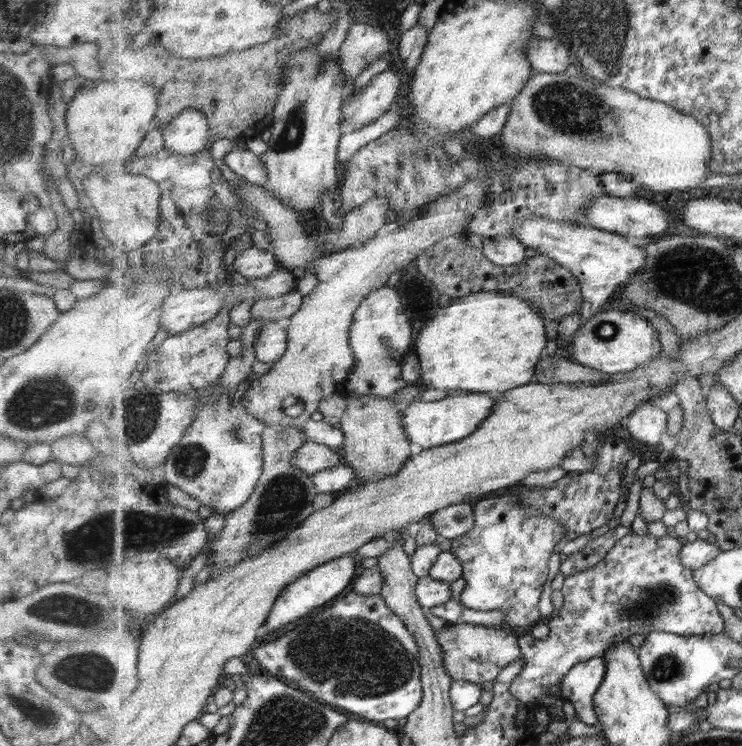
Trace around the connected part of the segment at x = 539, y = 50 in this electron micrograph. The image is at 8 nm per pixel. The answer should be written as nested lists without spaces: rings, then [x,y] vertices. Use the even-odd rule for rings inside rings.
[[[535,38],[527,49],[532,69],[544,74],[560,74],[565,72],[575,60],[571,50],[557,40]]]

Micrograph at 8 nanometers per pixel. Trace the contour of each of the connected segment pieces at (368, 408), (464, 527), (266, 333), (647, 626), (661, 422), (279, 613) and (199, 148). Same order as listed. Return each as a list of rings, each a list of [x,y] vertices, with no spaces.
[[[375,394],[349,396],[345,414],[341,416],[345,442],[340,451],[346,464],[355,469],[359,486],[386,480],[403,470],[411,458],[411,439],[403,427],[403,410],[397,407],[393,397]]]
[[[466,503],[436,511],[429,520],[434,523],[441,539],[448,539],[451,542],[462,538],[476,526],[474,506]]]
[[[268,321],[255,339],[255,354],[261,362],[276,363],[288,349],[288,330],[279,322]]]
[[[632,532],[619,540],[602,562],[589,570],[566,577],[560,589],[564,594],[565,604],[556,607],[550,616],[550,634],[544,640],[534,638],[531,634],[519,637],[525,667],[512,682],[510,691],[521,706],[535,710],[542,704],[541,697],[551,696],[550,688],[559,686],[563,677],[570,674],[574,666],[595,657],[603,657],[611,646],[625,642],[635,634],[646,635],[662,631],[691,636],[719,635],[726,632],[726,621],[718,609],[718,603],[699,587],[694,570],[685,567],[682,562],[682,551],[686,544],[684,538],[677,536],[666,534],[657,538],[648,533],[639,536]]]
[[[647,401],[629,415],[626,429],[639,442],[657,446],[667,430],[667,412]]]
[[[355,554],[346,555],[310,570],[305,576],[301,576],[293,584],[289,584],[275,602],[271,615],[265,624],[268,632],[281,629],[282,626],[303,618],[315,608],[337,598],[343,590],[347,590],[347,586],[351,582],[354,582],[353,578],[357,577],[360,572],[359,563],[360,559],[357,559]]]
[[[197,109],[181,112],[163,131],[165,150],[179,155],[202,152],[211,138],[208,115]]]

